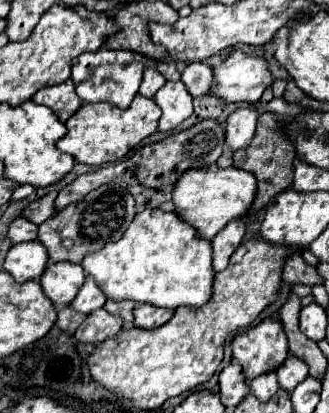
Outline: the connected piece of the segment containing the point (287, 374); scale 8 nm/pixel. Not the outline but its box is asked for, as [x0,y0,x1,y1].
[276,356,308,392]

